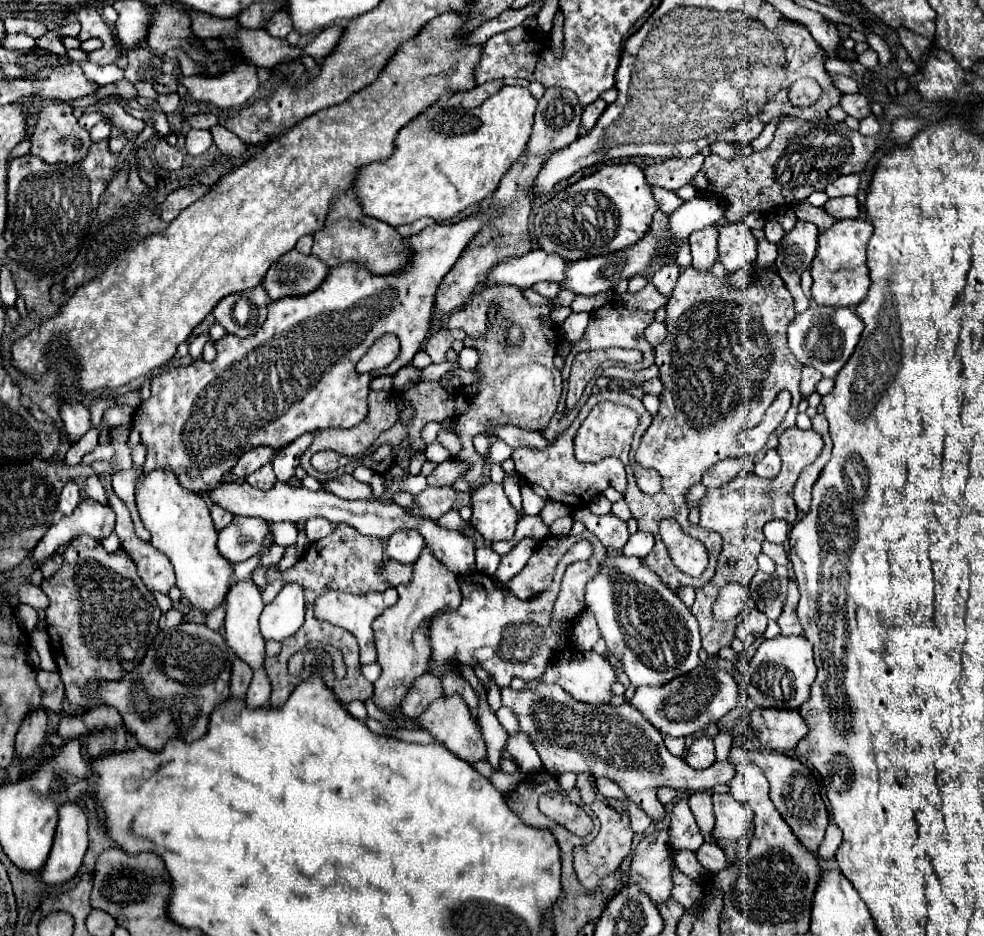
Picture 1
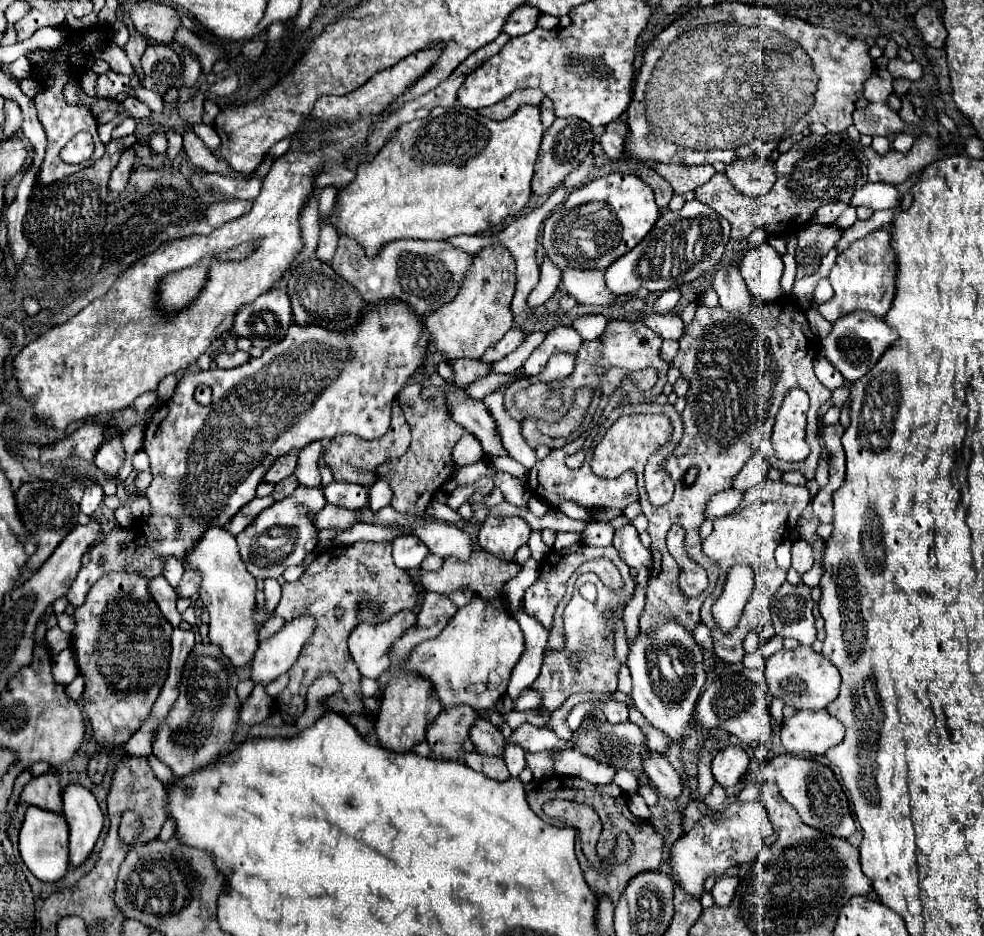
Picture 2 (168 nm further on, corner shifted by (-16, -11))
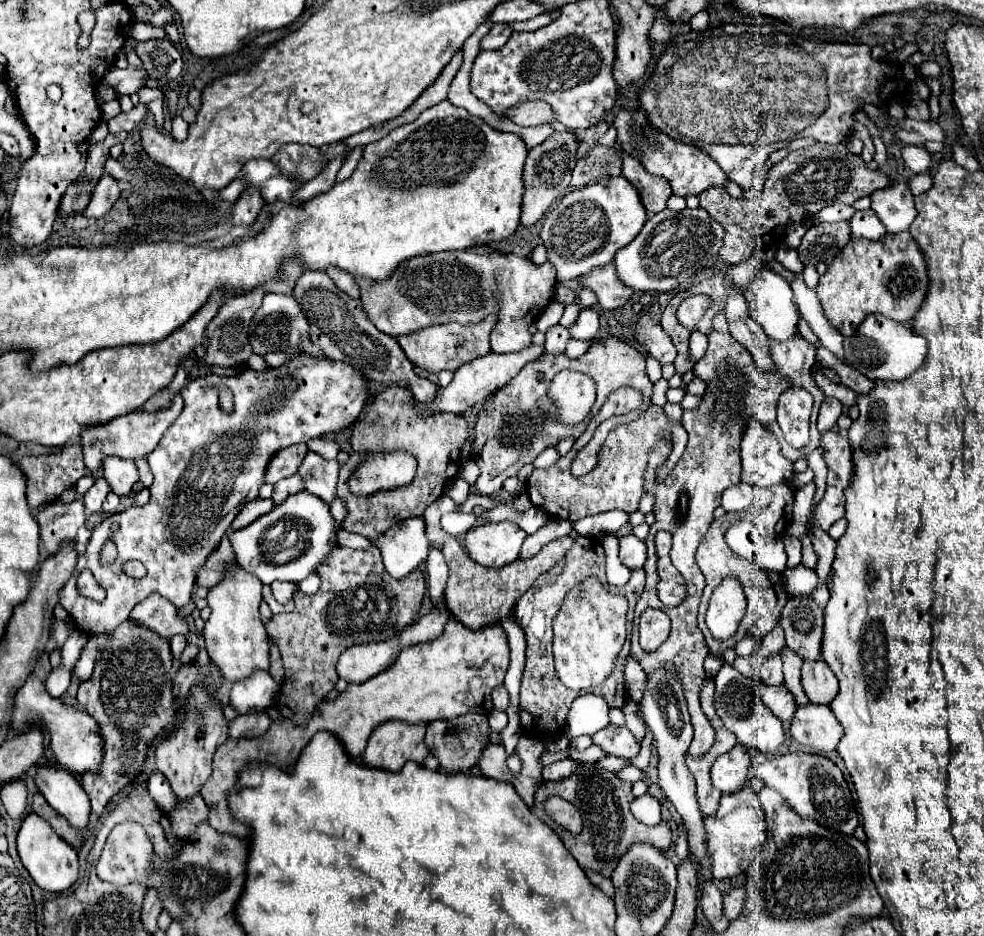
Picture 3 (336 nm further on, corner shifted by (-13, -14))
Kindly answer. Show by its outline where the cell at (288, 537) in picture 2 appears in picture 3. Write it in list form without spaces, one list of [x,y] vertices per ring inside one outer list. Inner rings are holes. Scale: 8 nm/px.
[[[301,490],[297,494],[291,494],[269,514],[257,518],[257,522],[231,532],[229,540],[237,564],[245,572],[257,576],[263,584],[271,584],[275,580],[301,582],[311,574],[311,570],[315,572],[317,566],[329,556],[329,538],[333,532],[337,532],[337,524],[331,518],[329,506],[321,498],[309,494],[307,490]],[[279,512],[291,512],[291,520],[281,520],[283,516]]]

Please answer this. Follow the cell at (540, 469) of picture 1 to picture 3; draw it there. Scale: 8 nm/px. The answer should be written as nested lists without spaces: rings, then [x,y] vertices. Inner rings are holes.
[[[651,404],[649,410],[645,410],[645,414],[641,414],[637,420],[629,424],[621,424],[609,432],[599,452],[599,462],[589,474],[575,478],[569,472],[575,452],[581,448],[581,444],[585,444],[585,440],[579,440],[573,446],[573,450],[567,456],[559,458],[553,466],[535,468],[526,484],[529,498],[535,506],[545,508],[551,516],[571,522],[607,510],[623,510],[631,514],[637,510],[639,498],[643,496],[643,472],[647,466],[647,452],[655,446],[655,442],[663,434],[669,434],[673,438],[673,450],[677,450],[677,460],[679,460],[687,446],[687,432],[681,426],[681,422],[667,418],[663,408]]]

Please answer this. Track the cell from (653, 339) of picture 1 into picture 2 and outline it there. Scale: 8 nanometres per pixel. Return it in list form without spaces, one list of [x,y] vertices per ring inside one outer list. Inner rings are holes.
[[[664,341],[662,347],[660,347],[660,357],[666,361],[666,363],[672,363],[672,359],[676,357],[678,353],[678,341]]]

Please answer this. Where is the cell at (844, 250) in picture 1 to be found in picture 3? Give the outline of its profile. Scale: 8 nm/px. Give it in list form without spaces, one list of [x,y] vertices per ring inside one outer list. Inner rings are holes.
[[[909,232],[885,234],[881,242],[851,238],[849,246],[829,264],[825,276],[819,278],[817,296],[829,324],[837,326],[843,336],[851,336],[861,320],[871,314],[883,314],[897,322],[909,322],[921,306],[927,292],[925,258]]]

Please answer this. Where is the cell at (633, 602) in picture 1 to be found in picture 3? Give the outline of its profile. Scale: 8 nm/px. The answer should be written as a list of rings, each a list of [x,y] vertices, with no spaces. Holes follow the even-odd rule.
[[[665,664],[653,670],[653,674],[647,674],[645,682],[645,694],[639,702],[639,710],[643,714],[643,720],[647,728],[655,736],[655,744],[659,750],[659,786],[663,788],[665,796],[673,802],[677,812],[681,814],[685,828],[689,832],[689,848],[701,862],[701,874],[709,880],[709,858],[705,850],[705,830],[703,830],[703,816],[699,812],[699,804],[695,798],[695,778],[689,774],[689,768],[685,766],[685,754],[689,750],[689,742],[693,740],[693,724],[685,706],[685,690],[673,674],[673,666]]]

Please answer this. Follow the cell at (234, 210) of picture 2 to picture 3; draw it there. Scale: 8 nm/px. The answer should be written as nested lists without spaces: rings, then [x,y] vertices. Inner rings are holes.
[[[253,186],[245,188],[241,192],[241,196],[239,196],[239,200],[233,204],[233,212],[231,212],[233,226],[239,226],[239,224],[249,226],[249,224],[253,224],[259,210],[263,208],[263,204],[265,204],[265,200],[261,198],[259,190],[255,190]]]

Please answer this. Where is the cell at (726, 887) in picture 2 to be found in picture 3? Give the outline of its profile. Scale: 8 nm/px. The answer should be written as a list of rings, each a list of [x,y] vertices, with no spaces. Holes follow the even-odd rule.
[[[733,888],[731,892],[727,892],[723,896],[723,914],[727,920],[735,920],[739,914],[741,914],[741,908],[743,908],[743,902],[747,898],[747,892],[745,888]]]

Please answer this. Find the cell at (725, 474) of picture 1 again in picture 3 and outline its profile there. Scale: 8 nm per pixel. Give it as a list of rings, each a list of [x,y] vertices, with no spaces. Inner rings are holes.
[[[751,422],[741,440],[741,480],[751,486],[773,486],[793,478],[793,464],[781,454],[777,438],[757,422]]]

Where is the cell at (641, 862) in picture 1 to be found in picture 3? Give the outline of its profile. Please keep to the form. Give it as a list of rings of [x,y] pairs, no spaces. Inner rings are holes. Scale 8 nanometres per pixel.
[[[743,788],[733,794],[723,794],[719,800],[717,814],[705,818],[705,836],[709,842],[709,856],[713,858],[711,878],[725,880],[743,874],[755,860],[755,850],[767,838],[765,812],[759,796],[751,788]]]

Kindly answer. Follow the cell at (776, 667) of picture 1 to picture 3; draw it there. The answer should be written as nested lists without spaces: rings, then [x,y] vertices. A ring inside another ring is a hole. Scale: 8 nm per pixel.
[[[823,660],[803,662],[801,686],[811,704],[829,704],[839,690],[837,676],[829,670]]]

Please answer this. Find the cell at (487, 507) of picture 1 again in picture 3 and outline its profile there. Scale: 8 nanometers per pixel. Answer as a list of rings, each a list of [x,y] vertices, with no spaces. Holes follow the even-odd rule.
[[[515,522],[481,524],[467,532],[465,546],[469,556],[487,568],[501,568],[517,560],[521,544],[525,540],[525,530]]]

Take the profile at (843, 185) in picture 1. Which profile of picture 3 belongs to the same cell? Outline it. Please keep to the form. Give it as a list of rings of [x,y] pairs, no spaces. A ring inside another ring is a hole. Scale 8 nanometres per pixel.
[[[895,182],[885,190],[875,190],[869,198],[871,208],[885,224],[887,232],[905,232],[917,216],[907,182]]]

